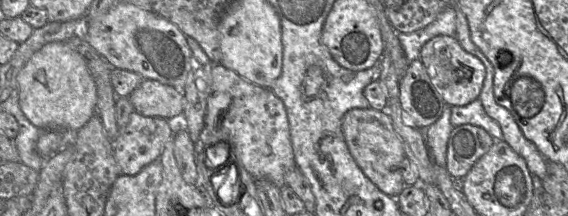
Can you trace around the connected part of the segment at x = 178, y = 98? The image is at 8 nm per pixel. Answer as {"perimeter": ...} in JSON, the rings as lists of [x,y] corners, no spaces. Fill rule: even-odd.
{"perimeter":[[[144,79],[129,96],[135,111],[146,117],[181,122],[185,98],[182,90],[157,80]]]}

